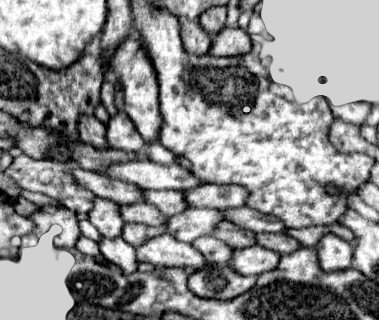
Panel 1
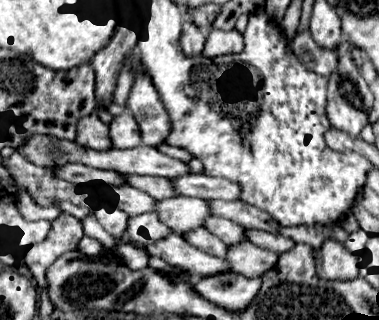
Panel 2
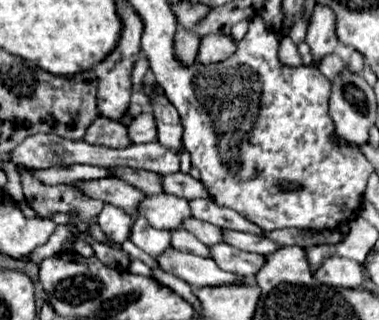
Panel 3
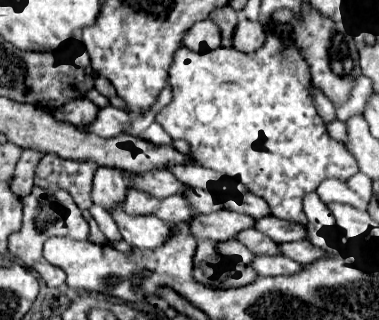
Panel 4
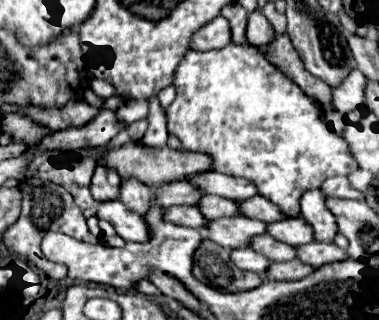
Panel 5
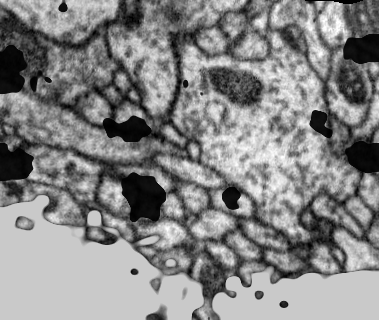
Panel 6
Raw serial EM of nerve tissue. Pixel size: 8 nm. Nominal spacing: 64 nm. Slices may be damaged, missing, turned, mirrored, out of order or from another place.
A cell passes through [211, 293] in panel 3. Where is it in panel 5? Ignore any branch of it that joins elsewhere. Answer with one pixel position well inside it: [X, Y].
[214, 267]

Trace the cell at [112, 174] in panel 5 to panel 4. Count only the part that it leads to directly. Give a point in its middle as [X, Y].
[110, 183]

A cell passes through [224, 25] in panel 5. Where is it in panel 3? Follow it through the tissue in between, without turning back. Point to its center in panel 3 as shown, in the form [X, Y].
[187, 44]

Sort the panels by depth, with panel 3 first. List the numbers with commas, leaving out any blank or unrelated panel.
3, 2, 1, 6, 4, 5

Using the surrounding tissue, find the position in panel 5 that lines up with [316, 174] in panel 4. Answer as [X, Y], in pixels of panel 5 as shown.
[321, 173]

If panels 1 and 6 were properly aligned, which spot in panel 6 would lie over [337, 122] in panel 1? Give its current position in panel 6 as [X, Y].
[338, 131]

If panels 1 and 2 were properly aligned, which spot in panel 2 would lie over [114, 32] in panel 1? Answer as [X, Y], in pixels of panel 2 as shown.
[118, 32]

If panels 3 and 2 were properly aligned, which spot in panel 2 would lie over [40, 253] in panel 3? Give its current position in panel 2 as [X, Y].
[39, 257]

